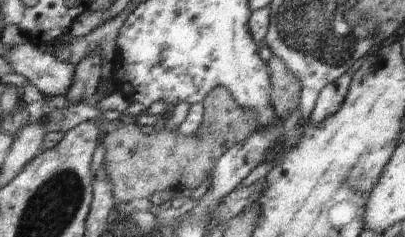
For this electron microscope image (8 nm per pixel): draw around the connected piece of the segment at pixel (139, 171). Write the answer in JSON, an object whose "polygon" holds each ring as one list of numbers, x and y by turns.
{"polygon":[[226,87,213,88,201,103,203,119,194,134,184,136,168,129,144,134,140,126,126,120,122,128,101,139,106,147,102,166,111,178,117,202,149,199,155,192,166,189,180,192,185,188,197,188,213,171,214,162,257,128,258,115,240,107]]}

